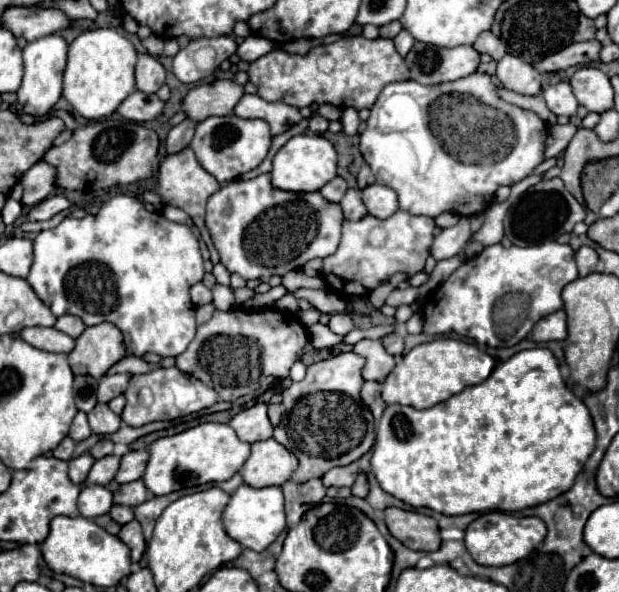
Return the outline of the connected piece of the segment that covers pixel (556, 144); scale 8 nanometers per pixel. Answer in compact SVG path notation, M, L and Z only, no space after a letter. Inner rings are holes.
M573 124L551 126L549 136L547 136L547 146L545 146L545 152L543 152L543 160L549 160L549 158L555 158L557 154L561 154L569 146L575 132L577 132L577 128Z

